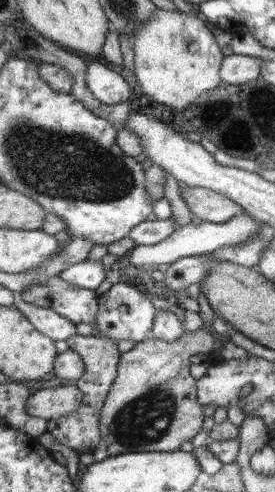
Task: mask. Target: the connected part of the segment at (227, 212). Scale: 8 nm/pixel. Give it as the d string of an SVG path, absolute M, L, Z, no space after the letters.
M188 186L180 194L198 222L224 223L231 217L245 214L237 203L214 190Z

